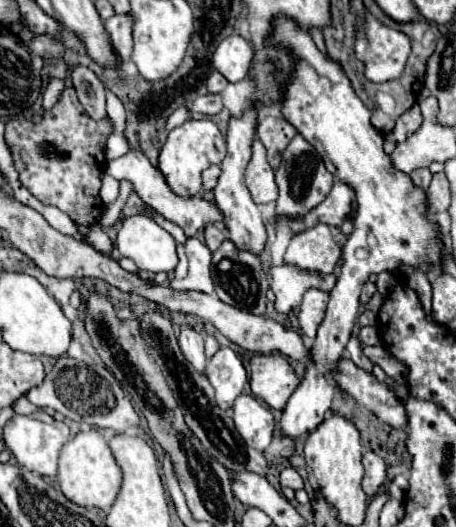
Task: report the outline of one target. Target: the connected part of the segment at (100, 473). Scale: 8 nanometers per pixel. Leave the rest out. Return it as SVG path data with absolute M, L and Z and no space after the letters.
M97 429L79 431L71 441L67 441L59 455L59 473L57 473L61 491L69 501L81 507L95 507L109 511L117 491L121 487L121 469L113 459L113 453Z

